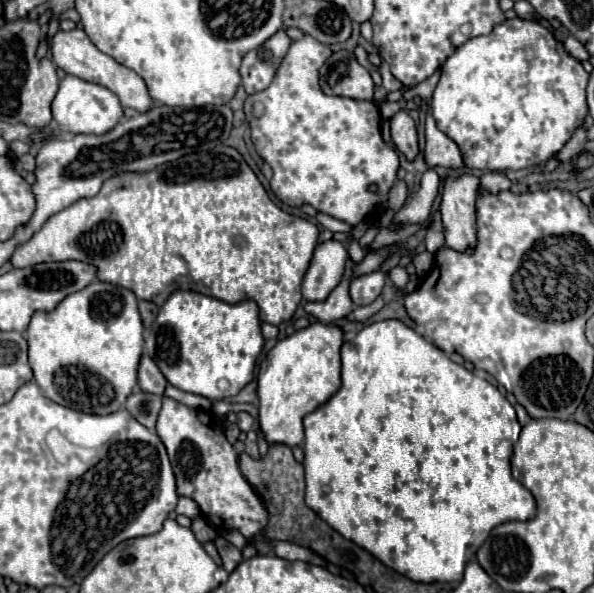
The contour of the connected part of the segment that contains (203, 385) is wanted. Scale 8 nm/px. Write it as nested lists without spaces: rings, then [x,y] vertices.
[[[175,291],[159,309],[159,315],[153,321],[151,329],[153,331],[149,331],[145,337],[145,353],[157,363],[165,379],[181,391],[203,395],[211,401],[237,395],[253,379],[255,363],[263,349],[261,317],[259,317],[259,307],[253,299],[245,299],[231,305],[197,291]]]

